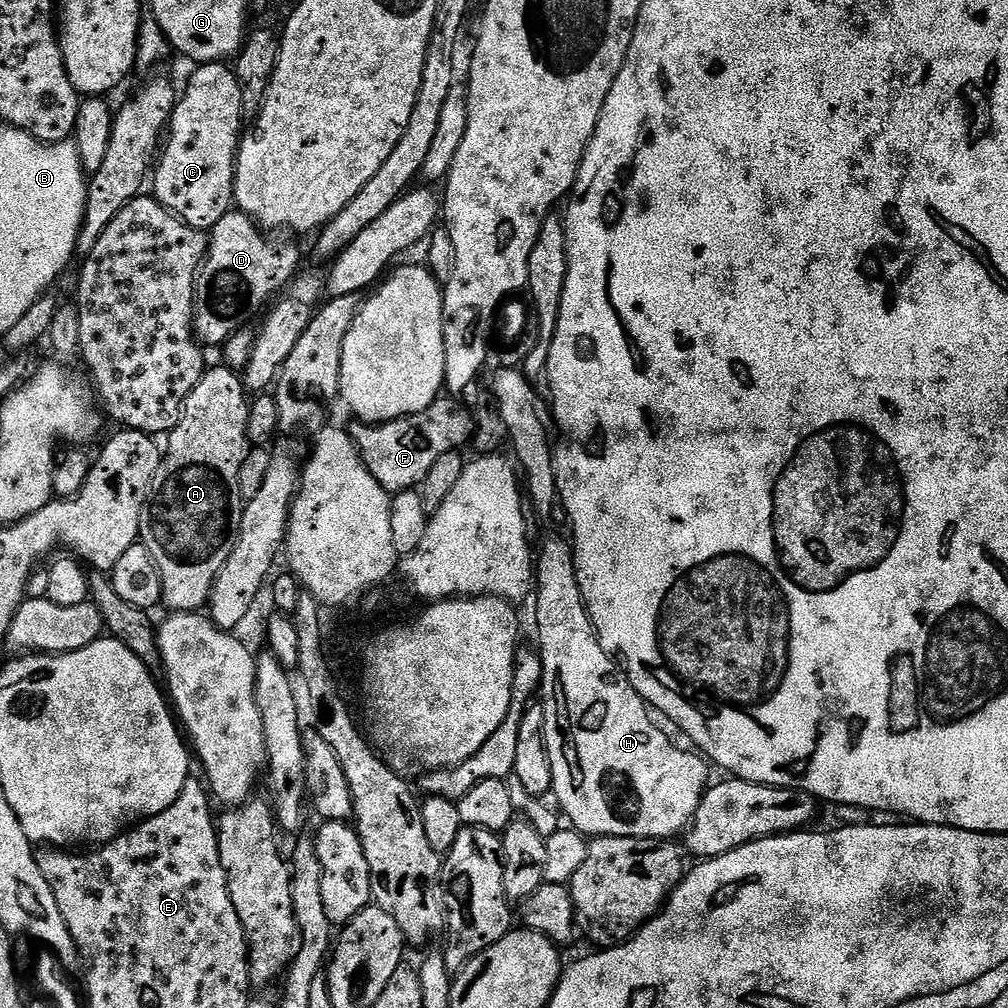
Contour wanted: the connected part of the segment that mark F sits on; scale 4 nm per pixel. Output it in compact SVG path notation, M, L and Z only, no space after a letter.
M437 398L426 410L401 420L391 420L386 424L353 423L350 431L352 441L364 464L381 486L389 492L410 492L419 489L426 474L442 458L442 454L463 449L476 432L477 417L460 405L456 398Z

